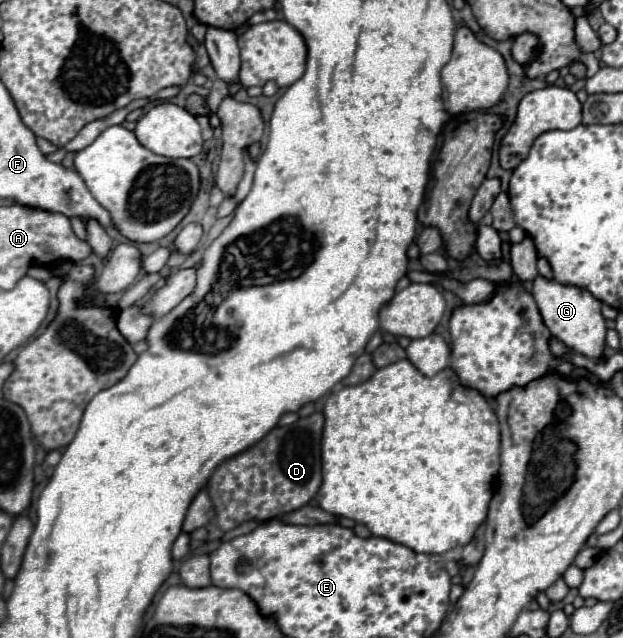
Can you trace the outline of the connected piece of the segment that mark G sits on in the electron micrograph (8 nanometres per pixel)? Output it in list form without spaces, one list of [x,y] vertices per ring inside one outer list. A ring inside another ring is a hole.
[[[538,275],[532,281],[532,295],[542,311],[546,327],[552,331],[556,339],[560,339],[572,351],[586,355],[590,359],[600,359],[604,353],[604,339],[606,339],[606,319],[600,313],[602,303],[588,291],[576,285],[562,285],[554,279],[546,279]]]

